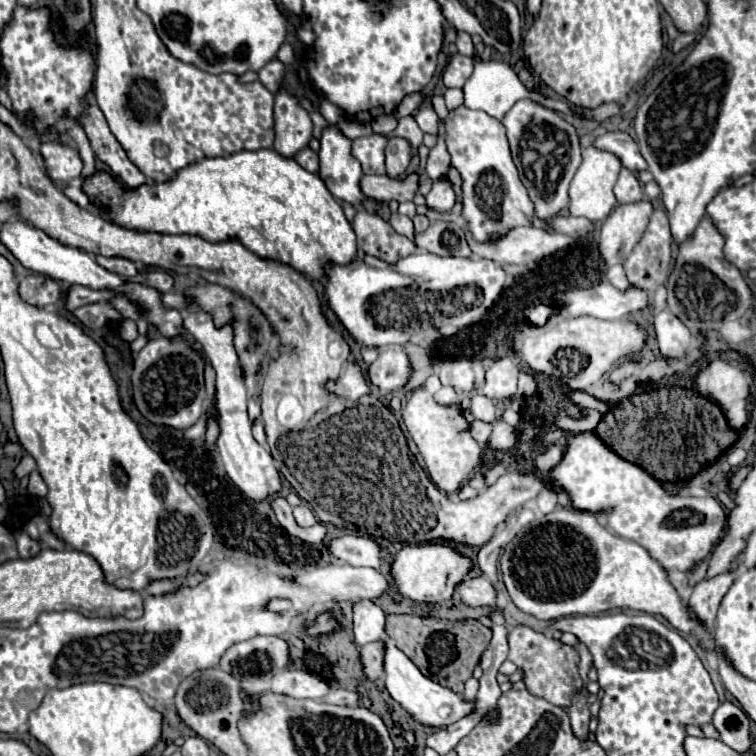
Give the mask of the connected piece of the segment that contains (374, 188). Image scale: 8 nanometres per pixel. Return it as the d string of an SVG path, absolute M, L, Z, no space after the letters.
M411 174L407 180L393 180L389 176L363 176L361 192L377 202L407 202L413 200L417 190L417 176Z

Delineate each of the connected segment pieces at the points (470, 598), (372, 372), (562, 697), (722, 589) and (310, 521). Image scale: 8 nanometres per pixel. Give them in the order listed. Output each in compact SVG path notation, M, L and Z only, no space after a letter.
M485 576L467 578L457 586L457 596L469 606L495 606L499 602L497 588Z
M395 346L383 348L379 358L369 366L369 382L385 392L397 392L405 388L411 376L413 366L409 356Z
M517 626L509 632L509 660L525 670L527 690L549 700L551 704L569 706L573 690L581 688L581 678L577 674L577 652L571 646L547 638L545 634L535 632L527 626Z
M723 572L723 576L713 576L711 580L703 578L693 588L693 594L691 594L691 600L689 600L689 604L691 604L689 608L711 630L713 630L713 624L715 624L717 608L719 608L723 596L727 594L727 588L731 588L735 576L737 576L735 572Z
M305 504L295 506L295 508L293 508L293 516L295 516L295 520L297 520L299 526L313 526L313 524L317 524L315 514L313 514L311 508L307 508Z

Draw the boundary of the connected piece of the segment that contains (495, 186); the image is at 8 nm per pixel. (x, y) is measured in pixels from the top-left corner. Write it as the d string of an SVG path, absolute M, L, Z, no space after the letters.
M459 106L445 118L445 144L451 154L451 166L463 180L461 216L467 228L471 228L475 240L503 236L507 228L531 226L531 220L535 218L535 204L531 204L527 188L523 188L519 172L511 160L505 128L499 120L481 110Z

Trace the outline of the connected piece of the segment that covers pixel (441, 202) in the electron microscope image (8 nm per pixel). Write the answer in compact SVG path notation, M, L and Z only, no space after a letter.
M433 182L431 192L425 198L425 204L435 212L451 212L455 206L455 192L449 182Z

